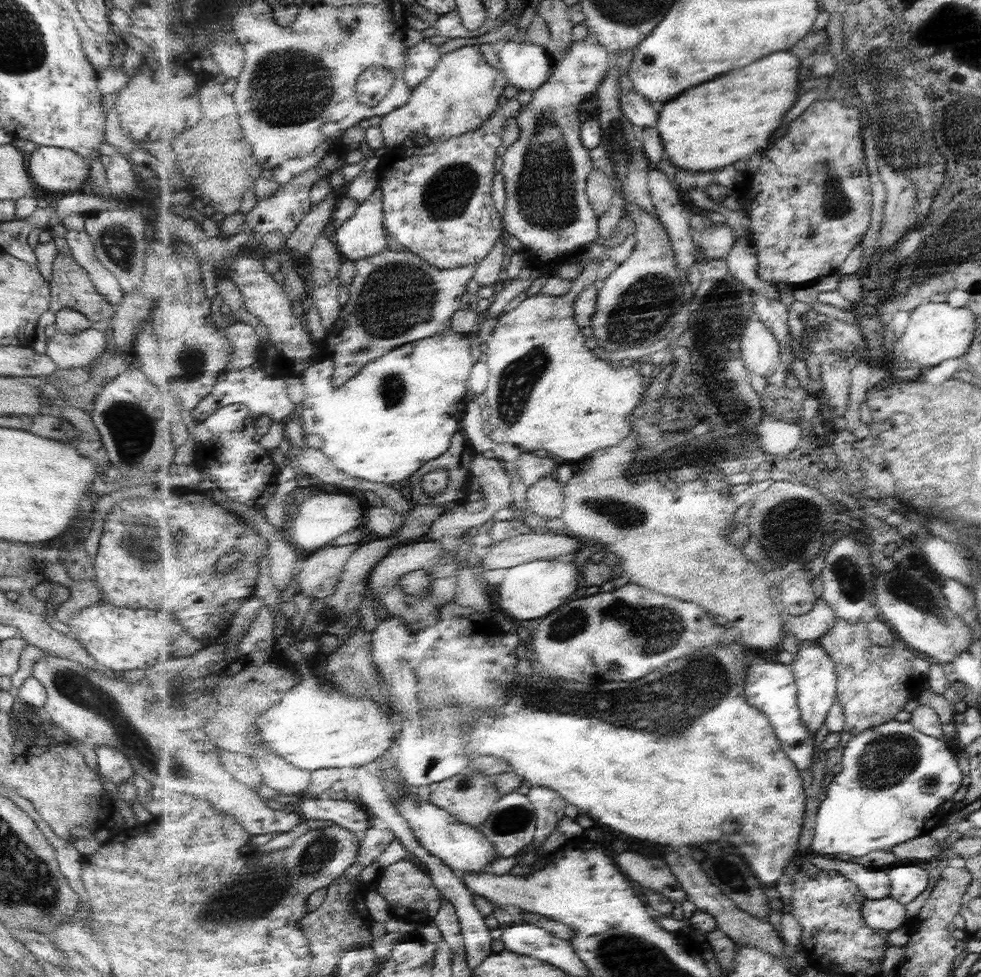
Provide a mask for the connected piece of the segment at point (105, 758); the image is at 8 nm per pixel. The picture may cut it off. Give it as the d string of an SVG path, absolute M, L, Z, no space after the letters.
M98 746L93 750L96 754L97 770L105 780L116 786L130 780L134 772L124 754L108 746Z

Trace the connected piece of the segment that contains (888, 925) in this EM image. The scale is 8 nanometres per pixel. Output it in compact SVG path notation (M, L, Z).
M893 897L883 900L866 898L862 911L868 926L884 933L905 927L908 920L905 904Z

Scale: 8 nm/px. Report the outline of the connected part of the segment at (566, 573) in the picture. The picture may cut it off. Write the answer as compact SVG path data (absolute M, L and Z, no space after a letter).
M567 559L534 560L527 564L517 565L517 568L507 570L507 580L491 591L492 603L501 606L501 610L511 618L519 620L535 620L557 610L567 603L567 600L579 588L579 568L575 562Z

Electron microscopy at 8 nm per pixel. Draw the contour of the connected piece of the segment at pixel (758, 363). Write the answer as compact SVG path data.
M751 320L747 323L741 335L741 356L751 374L771 378L782 369L782 350L777 336L763 322Z

